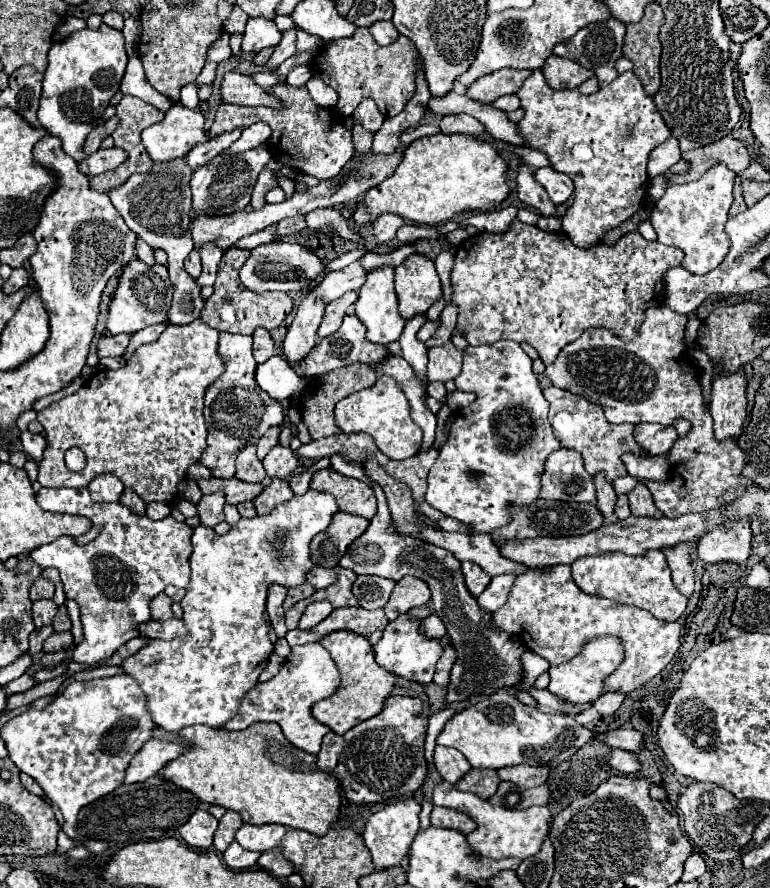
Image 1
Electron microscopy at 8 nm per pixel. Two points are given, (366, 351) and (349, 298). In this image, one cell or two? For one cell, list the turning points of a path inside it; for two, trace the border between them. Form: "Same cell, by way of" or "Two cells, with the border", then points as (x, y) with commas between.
Two cells, with the border (320, 340), (325, 340), (336, 332), (342, 325), (346, 315)

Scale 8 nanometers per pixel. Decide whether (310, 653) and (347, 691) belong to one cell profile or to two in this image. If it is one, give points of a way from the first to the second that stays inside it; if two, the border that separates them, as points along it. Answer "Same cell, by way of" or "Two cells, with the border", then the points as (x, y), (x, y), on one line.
Two cells, with the border (319, 642), (328, 650), (332, 660), (335, 660), (338, 672), (340, 673), (340, 685), (331, 696), (316, 702), (312, 706), (311, 711)

